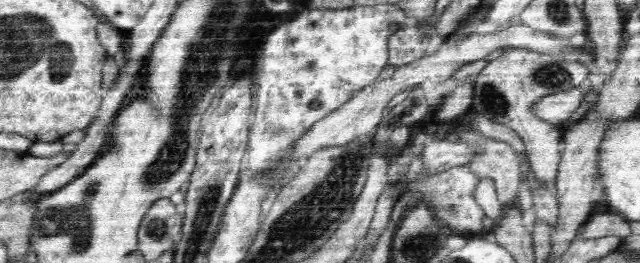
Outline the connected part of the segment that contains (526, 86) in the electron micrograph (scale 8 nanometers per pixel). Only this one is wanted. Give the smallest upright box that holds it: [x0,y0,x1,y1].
[471,48,588,197]

